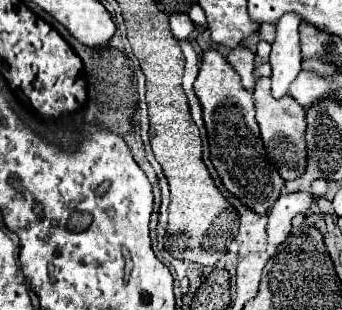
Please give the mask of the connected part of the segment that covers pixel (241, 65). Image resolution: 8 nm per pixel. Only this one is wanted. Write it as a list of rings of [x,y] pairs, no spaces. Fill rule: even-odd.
[[[233,48],[231,54],[229,54],[229,58],[227,58],[229,64],[231,64],[231,68],[239,74],[243,88],[249,90],[249,92],[253,92],[253,88],[255,88],[255,80],[251,78],[251,72],[255,68],[253,58],[255,58],[253,52],[247,50],[247,48]]]

